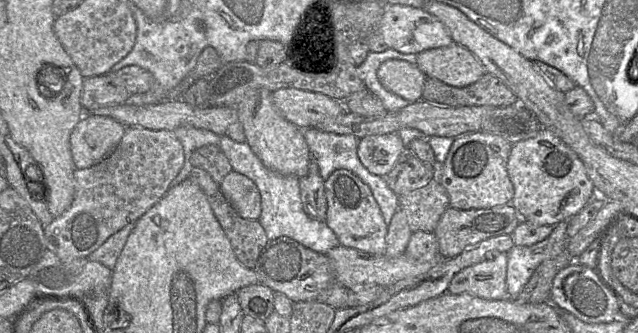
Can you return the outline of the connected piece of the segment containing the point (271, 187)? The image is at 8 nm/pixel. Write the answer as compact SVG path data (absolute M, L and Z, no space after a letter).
M191 126L178 127L173 131L173 134L182 144L185 161L182 169L173 180L172 186L180 184L189 177L193 169L191 156L195 150L207 145L218 145L229 160L232 170L245 175L256 184L261 197L261 214L258 222L263 227L268 240L286 236L315 252L325 255L340 245L335 233L325 222L311 219L304 212L300 198L300 178L293 175L282 175L266 168L248 143L235 142L227 135L219 136L212 131Z

